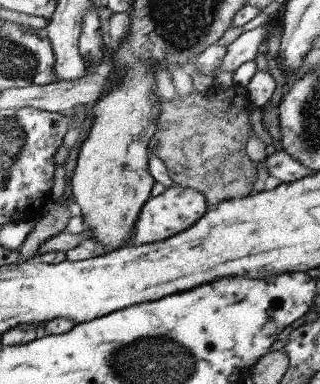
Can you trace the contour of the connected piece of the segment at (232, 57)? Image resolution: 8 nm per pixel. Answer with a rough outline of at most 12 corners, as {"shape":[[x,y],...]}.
{"shape":[[267,22],[240,34],[209,75],[231,73],[253,60],[272,24]]}

